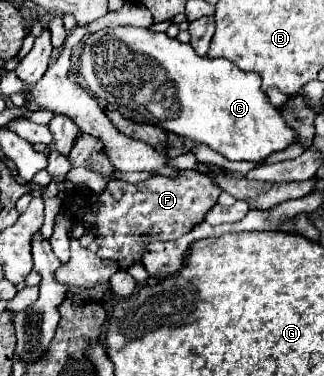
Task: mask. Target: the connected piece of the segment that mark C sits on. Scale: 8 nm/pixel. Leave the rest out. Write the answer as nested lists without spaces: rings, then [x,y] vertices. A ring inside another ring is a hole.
[[[115,27],[87,35],[79,59],[79,77],[101,103],[119,111],[123,117],[205,143],[229,161],[253,161],[259,165],[269,155],[299,143],[299,135],[295,135],[279,109],[261,91],[261,77],[257,73],[245,73],[227,59],[197,57],[189,43],[179,43],[165,33],[153,33],[145,27]]]

